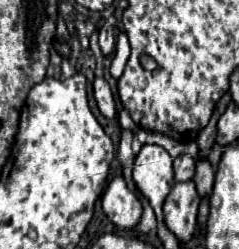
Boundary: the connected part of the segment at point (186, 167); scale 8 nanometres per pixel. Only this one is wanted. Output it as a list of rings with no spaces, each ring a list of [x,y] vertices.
[[[179,154],[173,162],[175,166],[175,180],[177,182],[187,182],[195,174],[195,158],[189,154]]]

